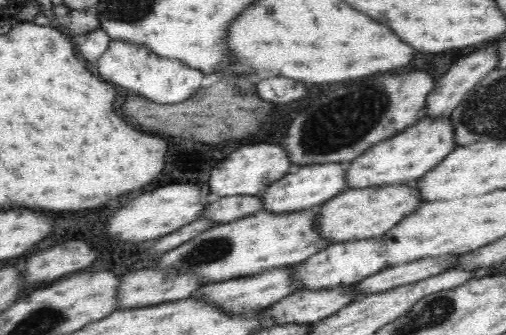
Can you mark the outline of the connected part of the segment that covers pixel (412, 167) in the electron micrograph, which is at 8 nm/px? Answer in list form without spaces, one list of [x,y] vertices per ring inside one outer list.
[[[423,117],[415,125],[405,129],[405,132],[395,135],[386,141],[381,141],[367,153],[361,154],[347,163],[346,187],[351,189],[365,189],[383,187],[385,185],[416,186],[431,169],[435,169],[445,157],[456,148],[454,124],[451,117]]]

